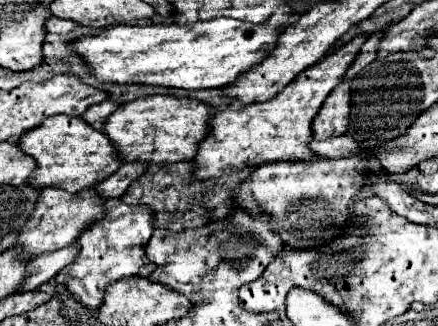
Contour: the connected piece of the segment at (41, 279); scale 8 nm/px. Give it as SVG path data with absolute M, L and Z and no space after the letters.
M73 243L65 249L37 255L33 259L33 267L29 267L29 283L25 283L25 287L21 287L21 291L37 289L39 285L53 279L63 267L67 267L77 257L77 251L79 251L79 243Z

